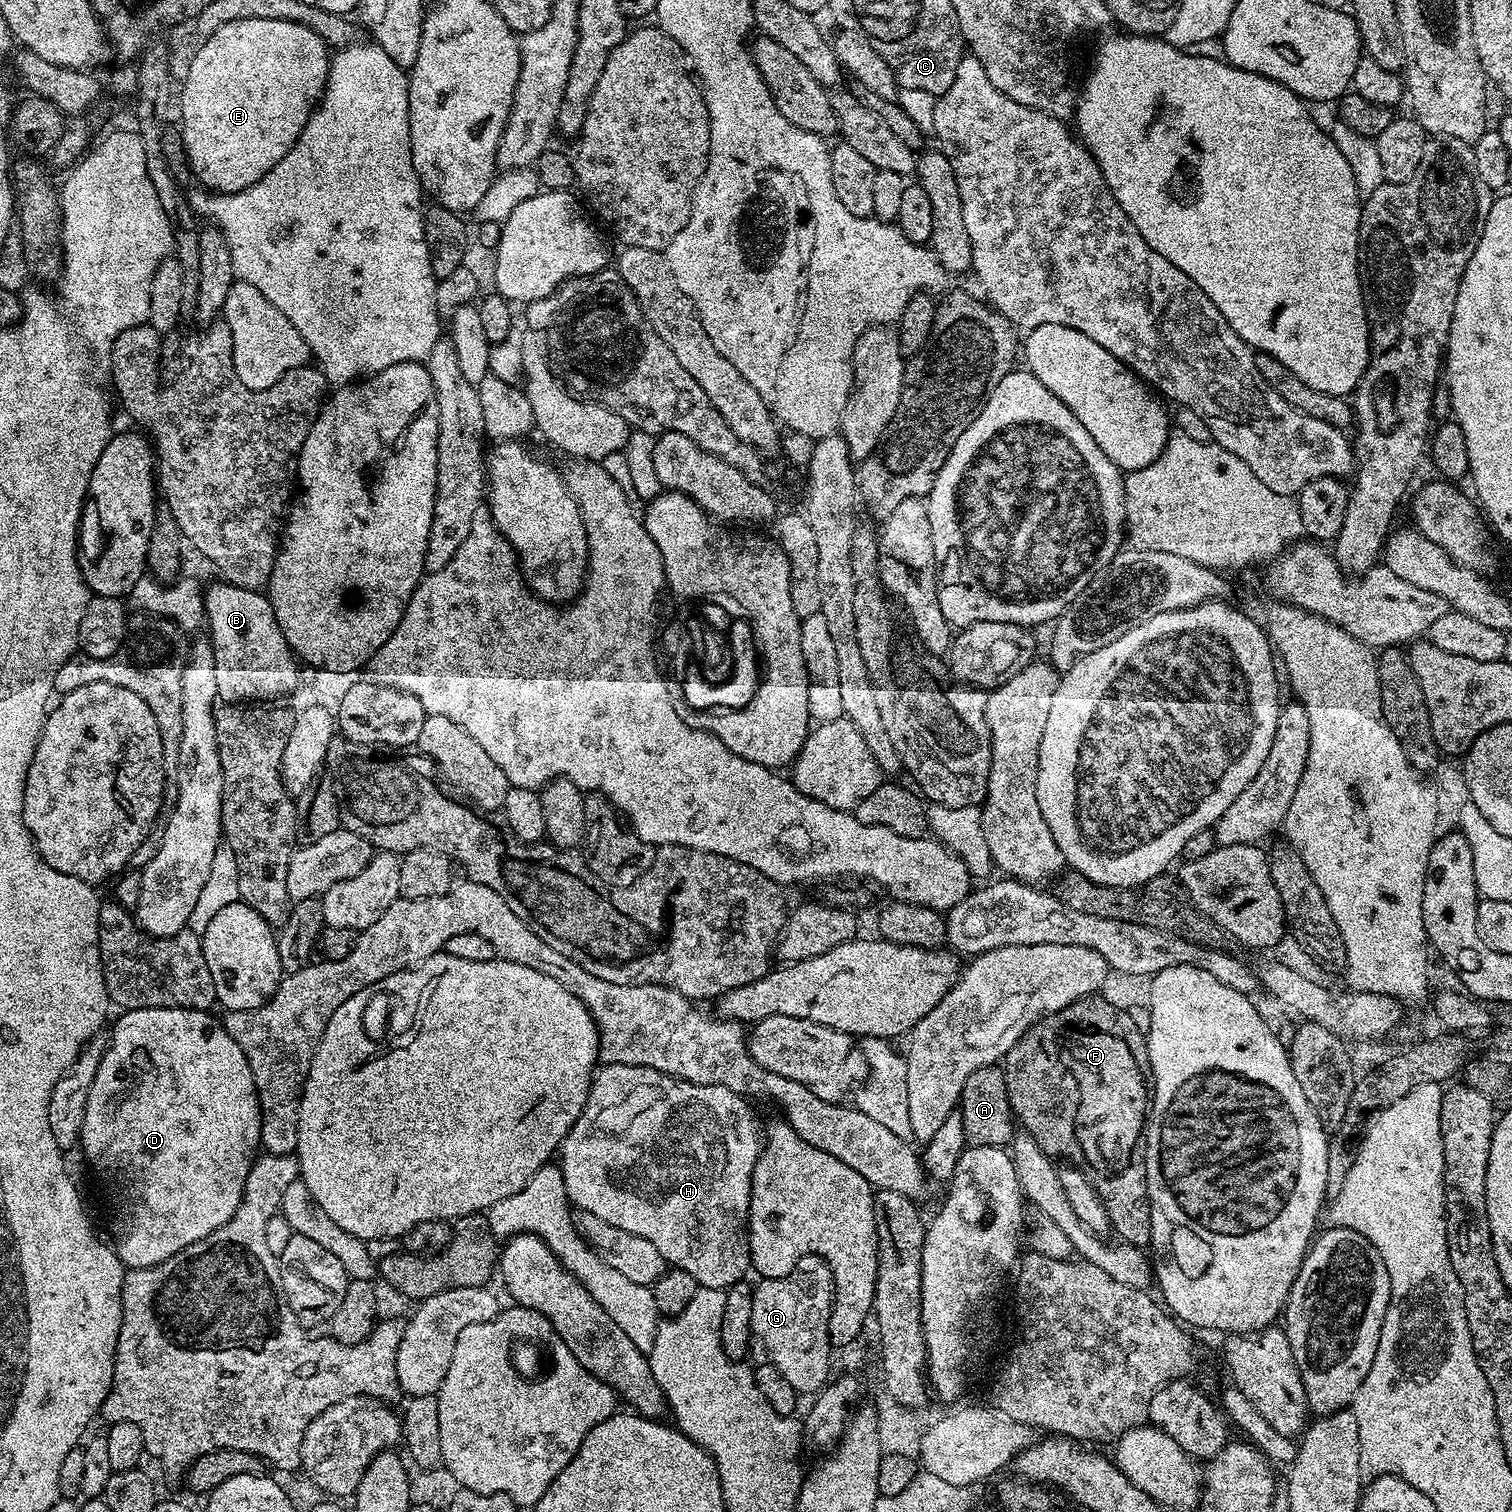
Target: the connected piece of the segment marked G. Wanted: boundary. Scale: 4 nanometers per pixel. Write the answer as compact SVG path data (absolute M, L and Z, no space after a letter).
M801 1256L790 1274L761 1279L759 1283L752 1290L753 1337L758 1342L760 1339L761 1346L768 1351L767 1359L782 1370L786 1382L790 1382L798 1394L819 1392L833 1375L830 1314L836 1281L832 1278L831 1266L820 1256Z

